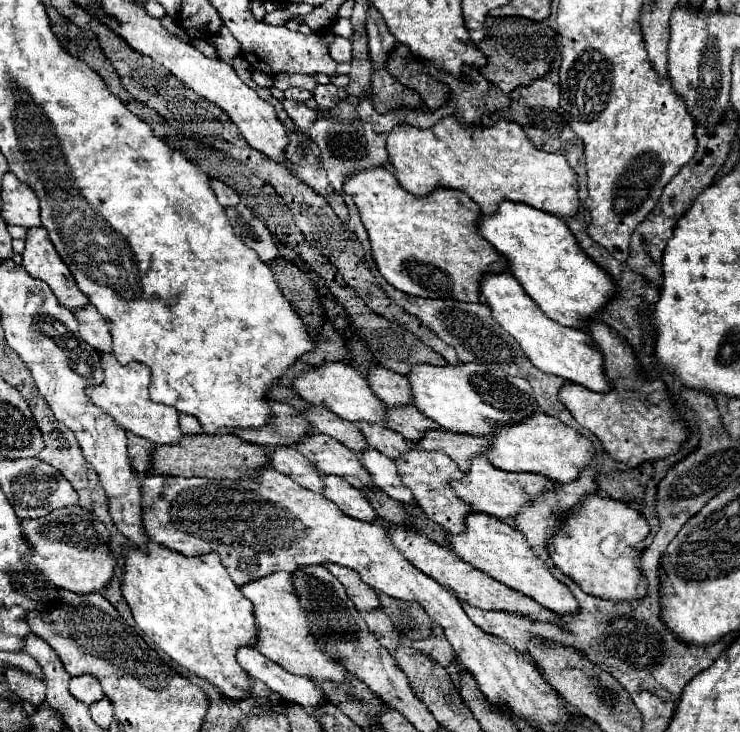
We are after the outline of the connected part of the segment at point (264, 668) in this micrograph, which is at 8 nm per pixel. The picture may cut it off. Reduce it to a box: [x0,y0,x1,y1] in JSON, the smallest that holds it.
[237,647,327,709]

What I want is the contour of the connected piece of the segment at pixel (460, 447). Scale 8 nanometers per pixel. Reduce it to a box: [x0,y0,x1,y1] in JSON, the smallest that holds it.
[411,429,487,471]

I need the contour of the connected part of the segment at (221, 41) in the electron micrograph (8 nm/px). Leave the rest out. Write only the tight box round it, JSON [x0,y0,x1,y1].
[213,27,241,65]

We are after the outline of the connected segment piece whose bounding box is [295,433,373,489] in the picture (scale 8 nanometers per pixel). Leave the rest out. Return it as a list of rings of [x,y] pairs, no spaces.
[[[315,433],[315,435],[307,435],[303,443],[295,443],[295,447],[315,467],[319,467],[321,473],[341,475],[357,489],[373,487],[369,473],[363,471],[363,467],[359,467],[361,463],[357,455],[345,445],[341,445],[337,439],[331,439],[329,435],[323,435],[323,433]]]

